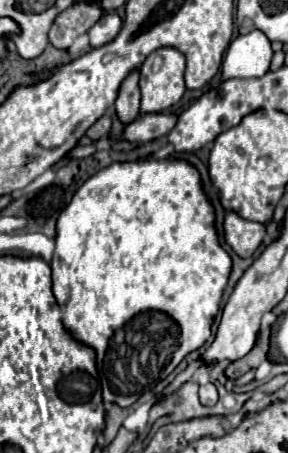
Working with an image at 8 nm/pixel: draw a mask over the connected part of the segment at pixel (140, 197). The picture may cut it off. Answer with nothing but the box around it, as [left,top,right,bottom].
[52,162,232,406]

